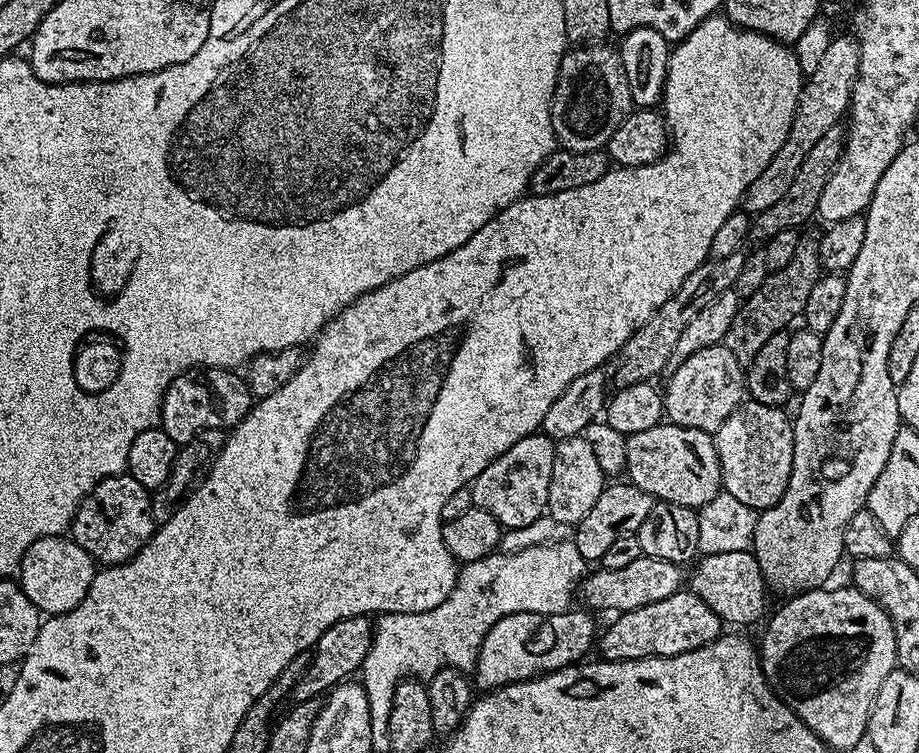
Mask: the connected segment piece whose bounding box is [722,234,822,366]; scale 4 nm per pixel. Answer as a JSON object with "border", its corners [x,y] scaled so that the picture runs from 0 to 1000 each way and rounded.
{"border":[[[872,312],[868,332],[864,332],[864,343],[860,343],[851,359],[837,364],[829,380],[820,385],[820,390],[808,394],[799,417],[799,428],[794,428],[794,438],[790,438],[786,456],[794,465],[794,470],[799,470],[799,475],[803,475],[805,485],[817,483],[820,470],[825,470],[825,465],[829,465],[829,459],[834,459],[842,444],[854,440],[859,434],[856,430],[874,421],[877,396],[881,396],[881,385],[886,385],[893,365],[891,317],[887,312]]]}

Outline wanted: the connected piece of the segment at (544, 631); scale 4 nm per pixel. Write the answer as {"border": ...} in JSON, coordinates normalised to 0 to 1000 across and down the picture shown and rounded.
{"border":[[[634,810],[627,819],[618,818],[617,811],[609,814],[585,815],[583,813],[559,814],[548,818],[529,842],[522,859],[516,888],[516,908],[519,915],[535,914],[543,916],[556,908],[568,908],[575,903],[582,903],[594,892],[606,892],[609,887],[617,887],[628,879],[634,878],[640,866],[640,859],[645,859],[651,845],[651,833],[644,825],[645,814]]]}

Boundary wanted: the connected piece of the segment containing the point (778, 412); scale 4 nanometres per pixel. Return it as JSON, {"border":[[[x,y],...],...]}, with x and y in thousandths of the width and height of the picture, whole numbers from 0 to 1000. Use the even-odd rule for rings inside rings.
{"border":[[[815,530],[804,537],[777,575],[787,652],[824,677],[844,671],[860,635],[864,614],[863,559],[853,546],[852,541],[839,542]]]}

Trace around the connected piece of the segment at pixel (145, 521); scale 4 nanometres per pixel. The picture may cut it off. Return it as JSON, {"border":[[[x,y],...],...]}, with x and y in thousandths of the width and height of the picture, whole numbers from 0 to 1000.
{"border":[[[132,629],[106,637],[104,644],[92,656],[83,673],[76,712],[85,725],[89,725],[89,730],[100,737],[101,745],[121,752],[144,742],[152,724],[164,714],[166,705],[162,649],[153,645],[145,632]]]}

